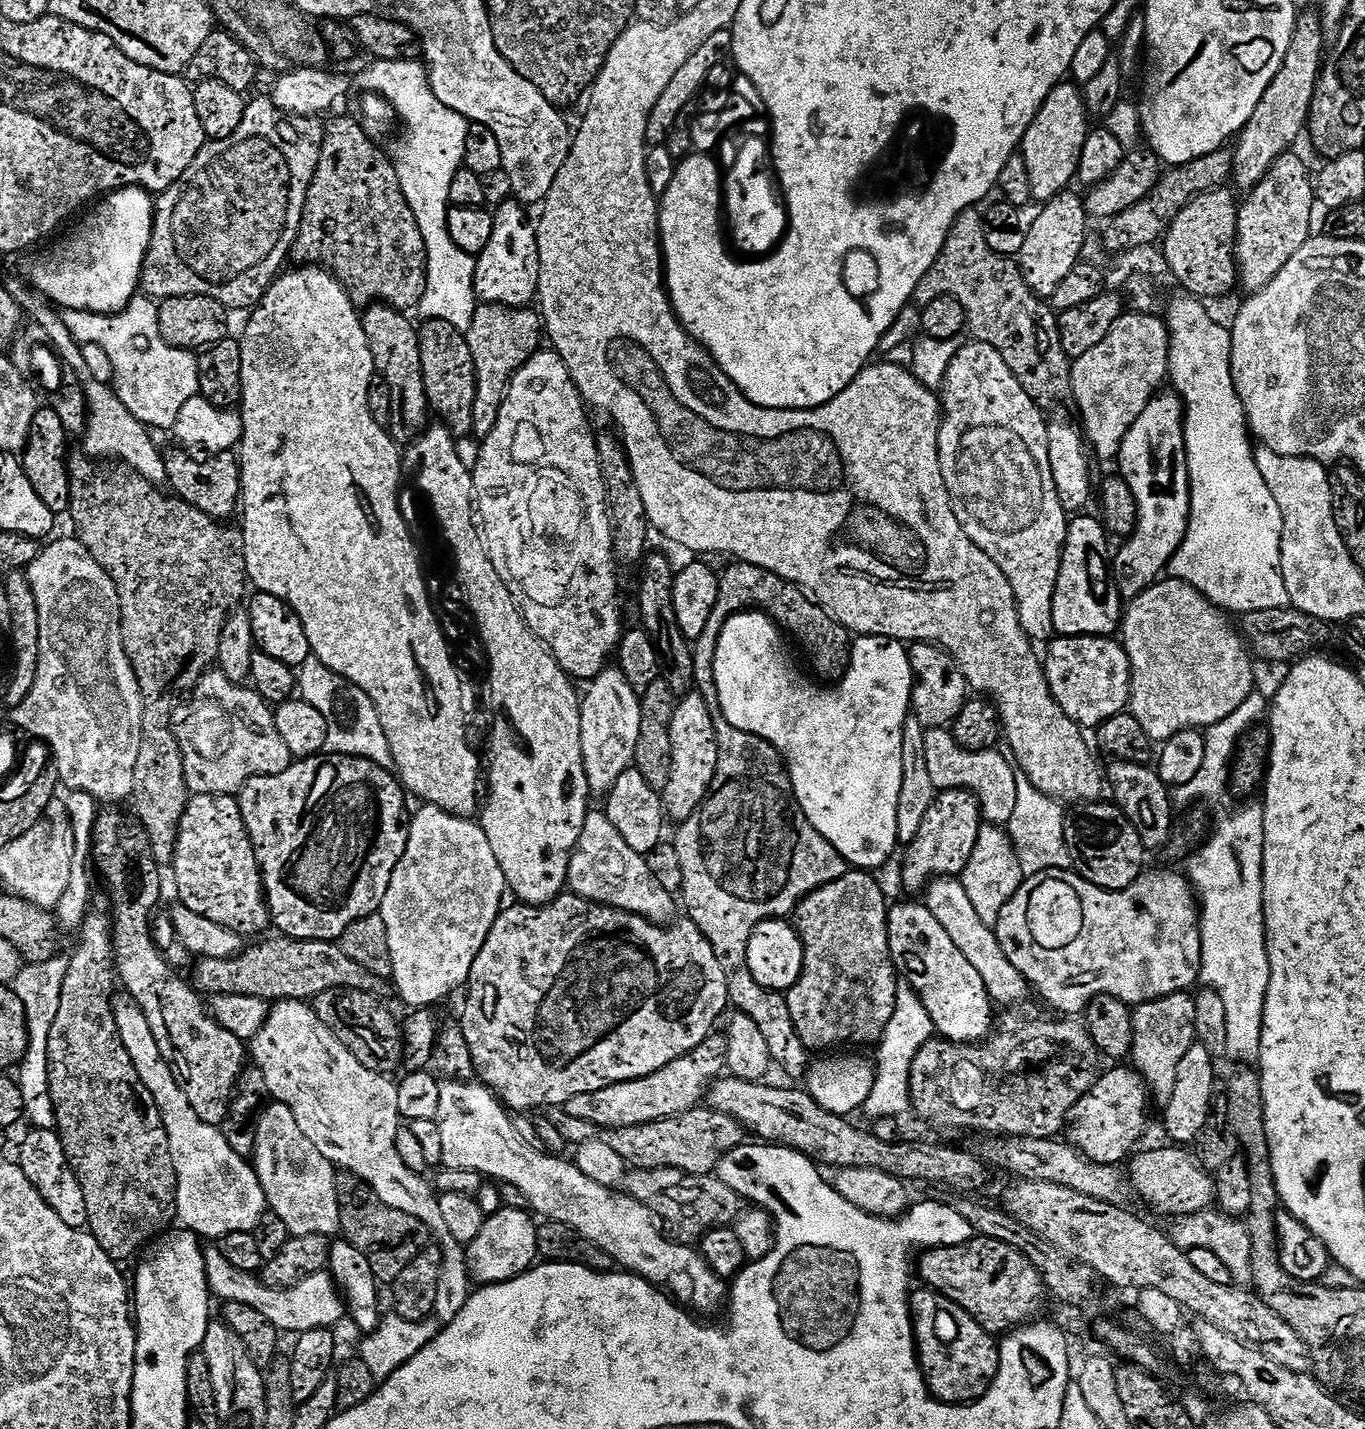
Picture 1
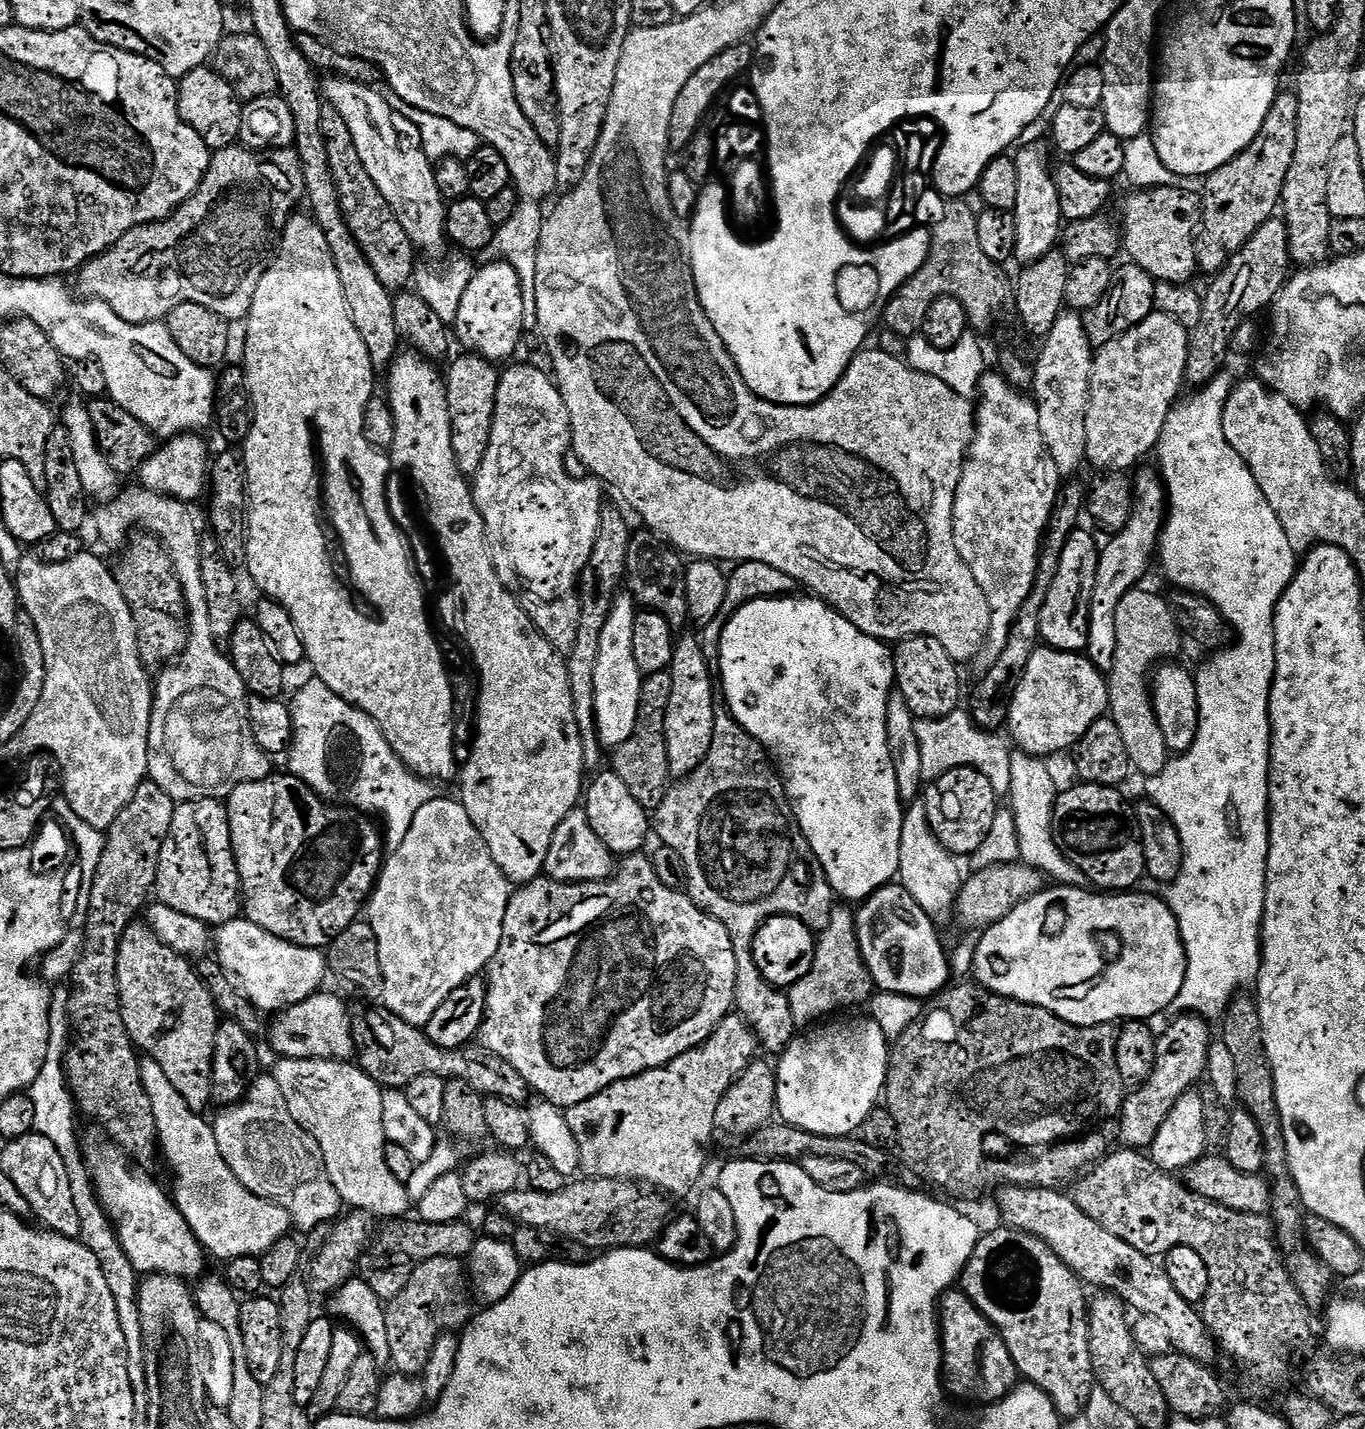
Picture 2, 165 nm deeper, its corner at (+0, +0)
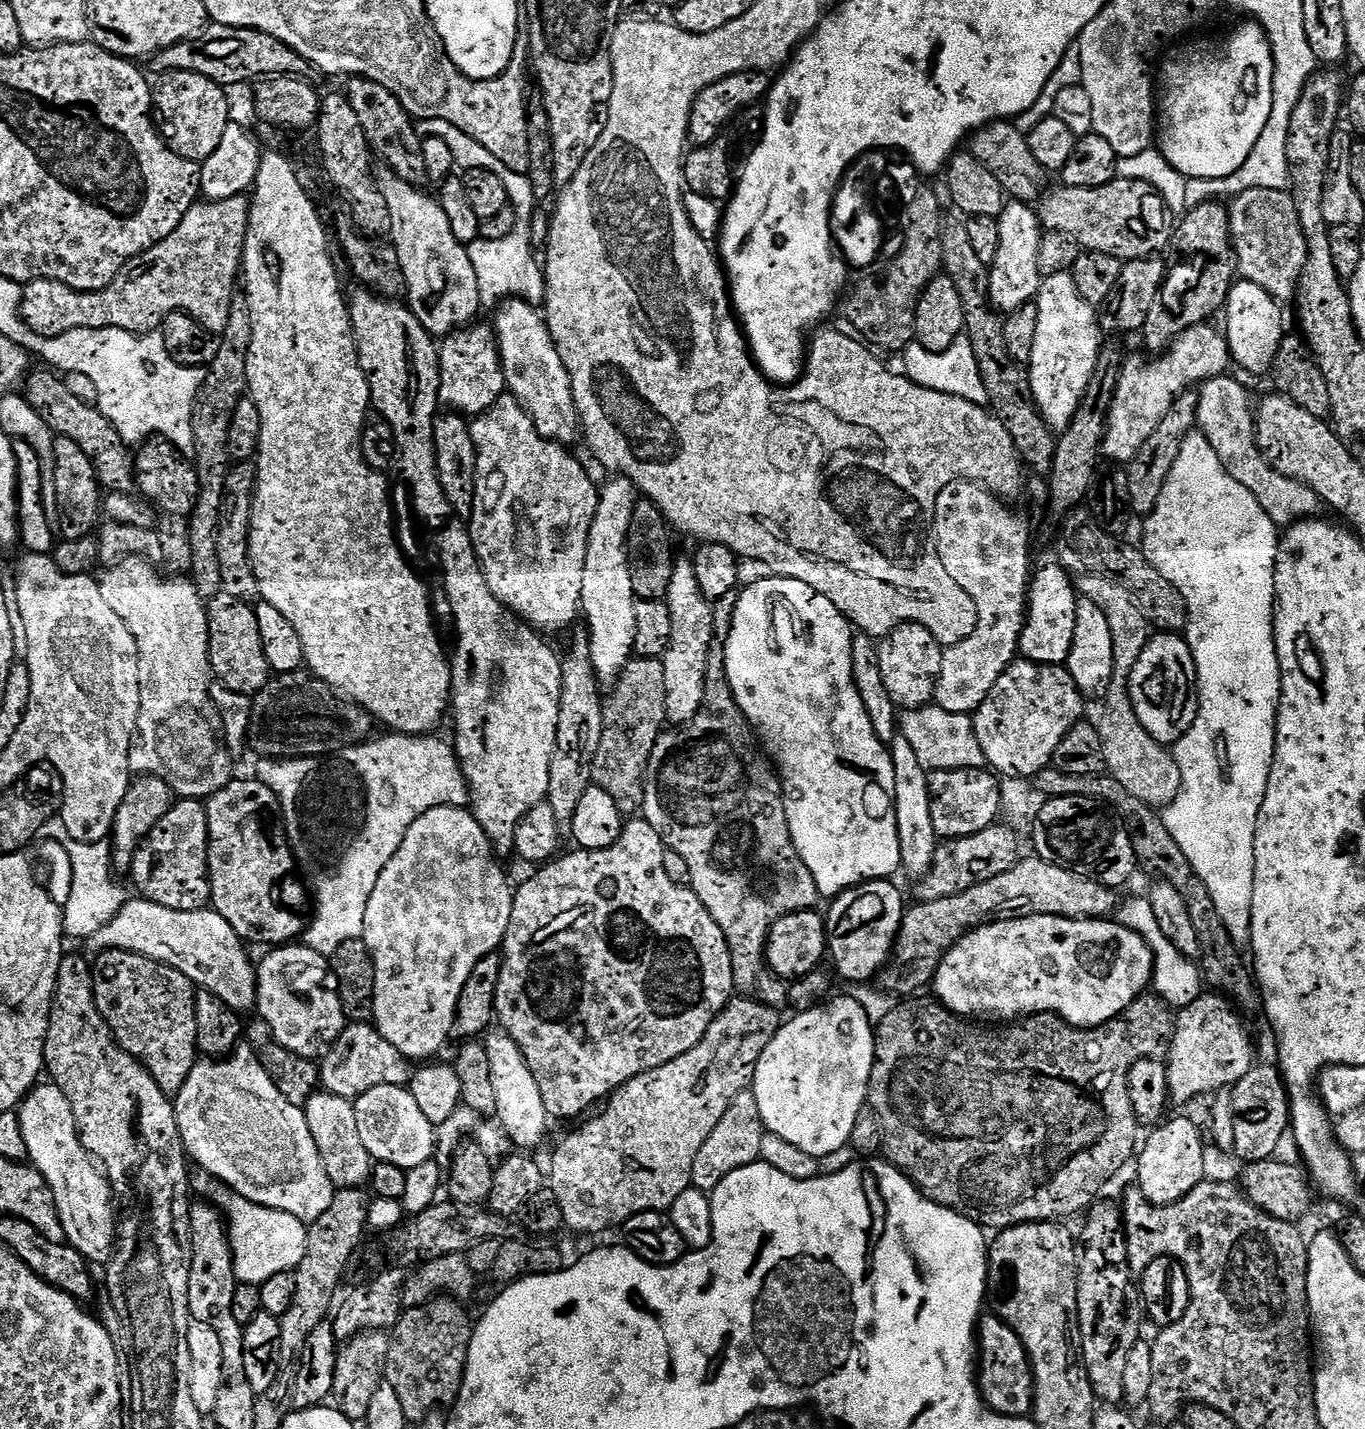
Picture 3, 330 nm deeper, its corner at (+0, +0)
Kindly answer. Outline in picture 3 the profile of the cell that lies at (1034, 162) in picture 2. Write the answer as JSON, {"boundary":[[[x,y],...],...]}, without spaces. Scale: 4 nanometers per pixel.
{"boundary":[[[1014,199],[1007,201],[998,221],[1001,226],[1001,248],[996,263],[991,265],[990,283],[986,292],[993,309],[1004,314],[1015,314],[1029,307],[1040,294],[1042,225],[1037,209],[1031,203]]]}

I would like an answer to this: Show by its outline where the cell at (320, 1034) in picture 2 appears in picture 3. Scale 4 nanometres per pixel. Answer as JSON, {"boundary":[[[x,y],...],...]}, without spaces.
{"boundary":[[[356,1022],[353,1025],[348,1030],[352,1040],[348,1044],[348,1050],[343,1056],[342,1062],[332,1058],[325,1059],[321,1063],[320,1082],[323,1089],[335,1096],[355,1100],[376,1086],[398,1085],[405,1087],[412,1077],[411,1069],[408,1070],[410,1066],[406,1057],[398,1051],[396,1046],[390,1045],[386,1038],[382,1038],[380,1032],[373,1025],[366,1022]]]}

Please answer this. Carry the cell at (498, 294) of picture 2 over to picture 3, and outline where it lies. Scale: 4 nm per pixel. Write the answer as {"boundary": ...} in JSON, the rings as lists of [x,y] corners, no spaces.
{"boundary":[[[476,327],[454,332],[438,348],[440,400],[452,407],[449,409],[468,418],[477,418],[489,412],[506,392],[504,364],[500,360],[495,331],[491,327]]]}

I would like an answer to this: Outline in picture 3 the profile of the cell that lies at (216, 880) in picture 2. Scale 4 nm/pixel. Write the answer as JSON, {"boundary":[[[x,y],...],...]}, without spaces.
{"boundary":[[[199,800],[173,803],[157,826],[143,841],[133,858],[130,876],[143,899],[178,911],[202,911],[212,898],[208,878],[208,809]]]}

